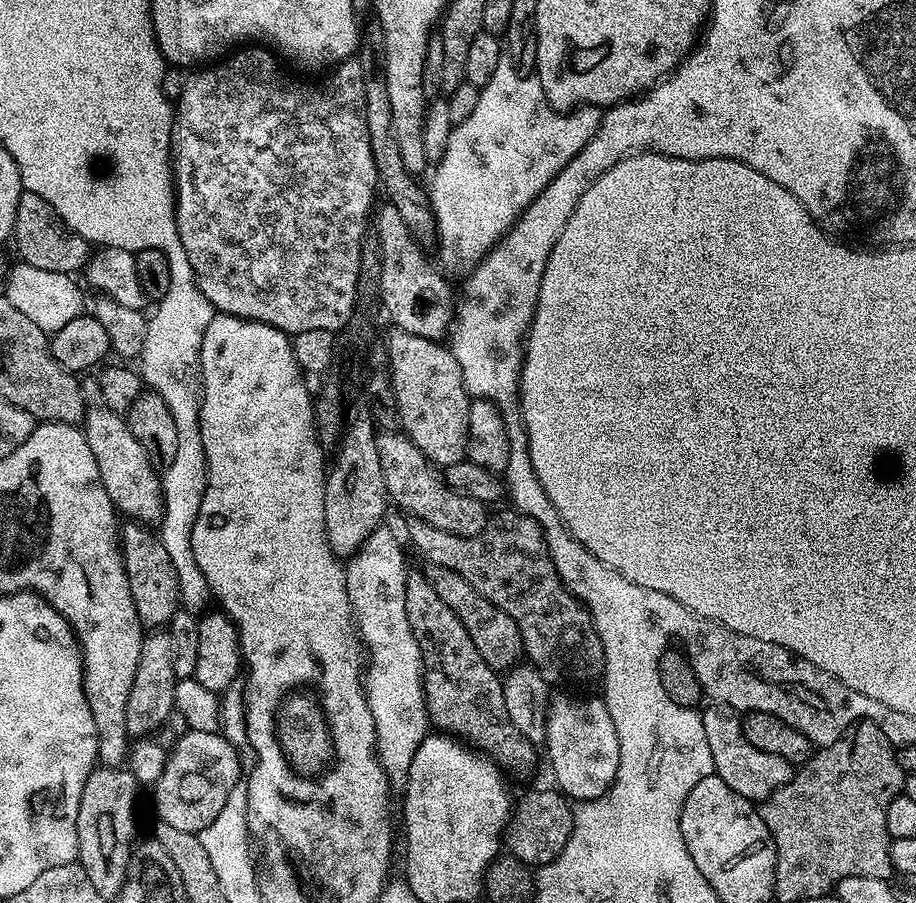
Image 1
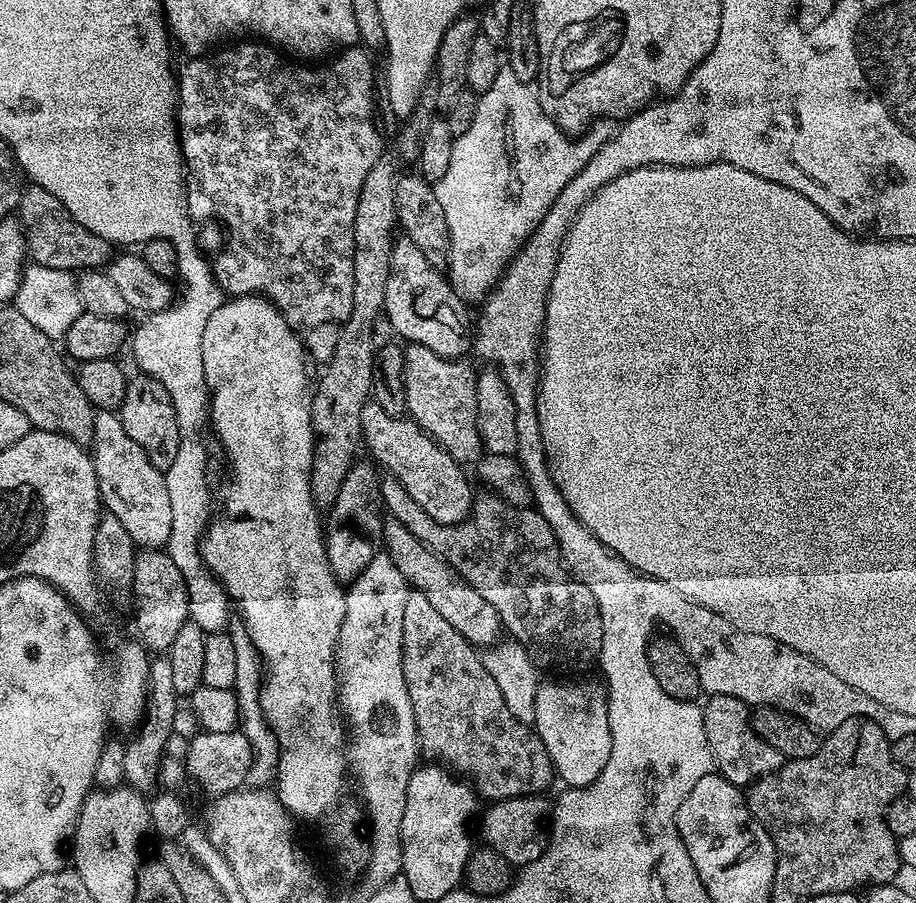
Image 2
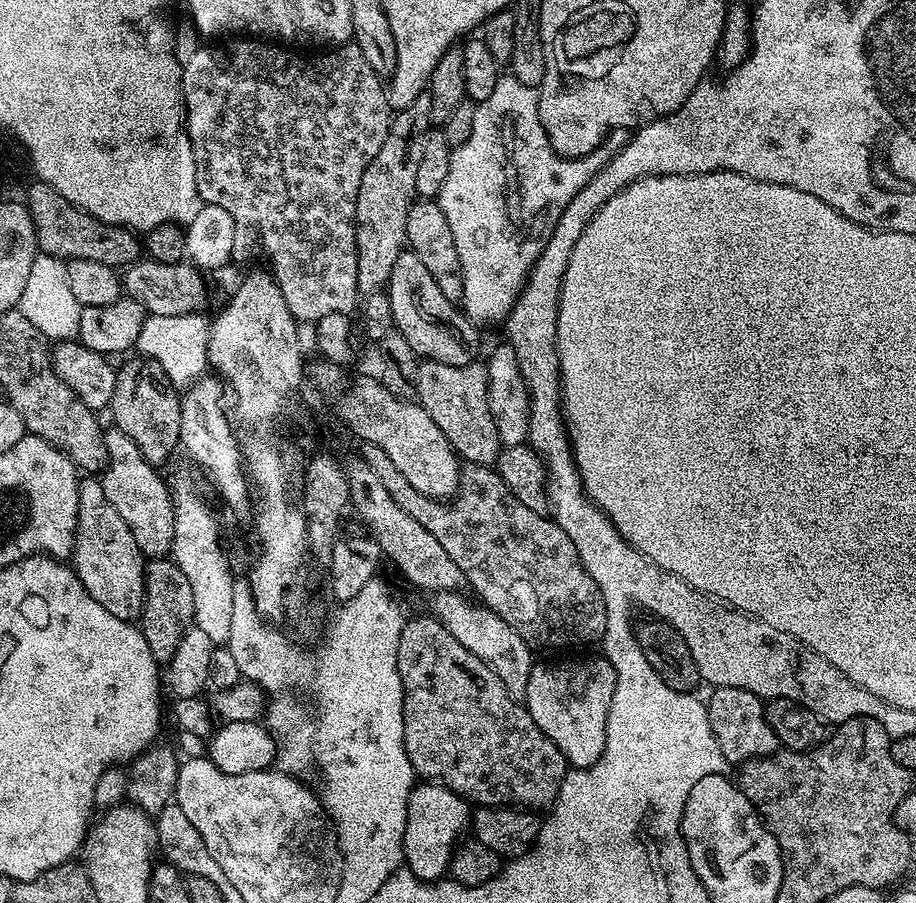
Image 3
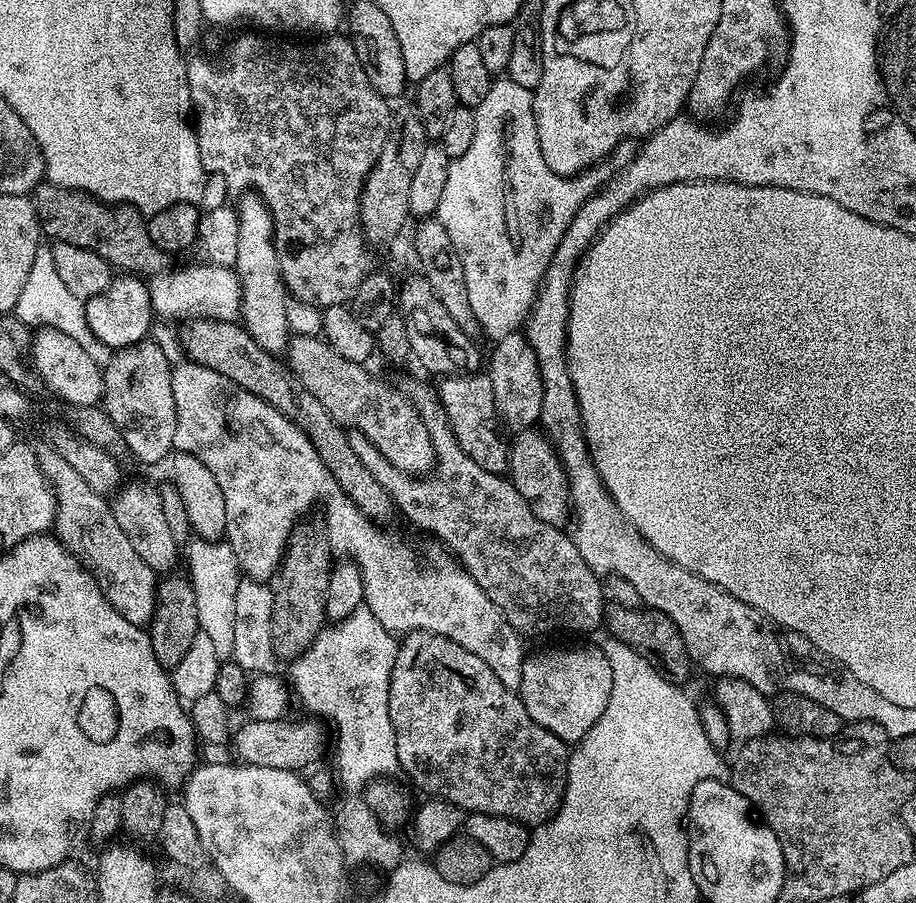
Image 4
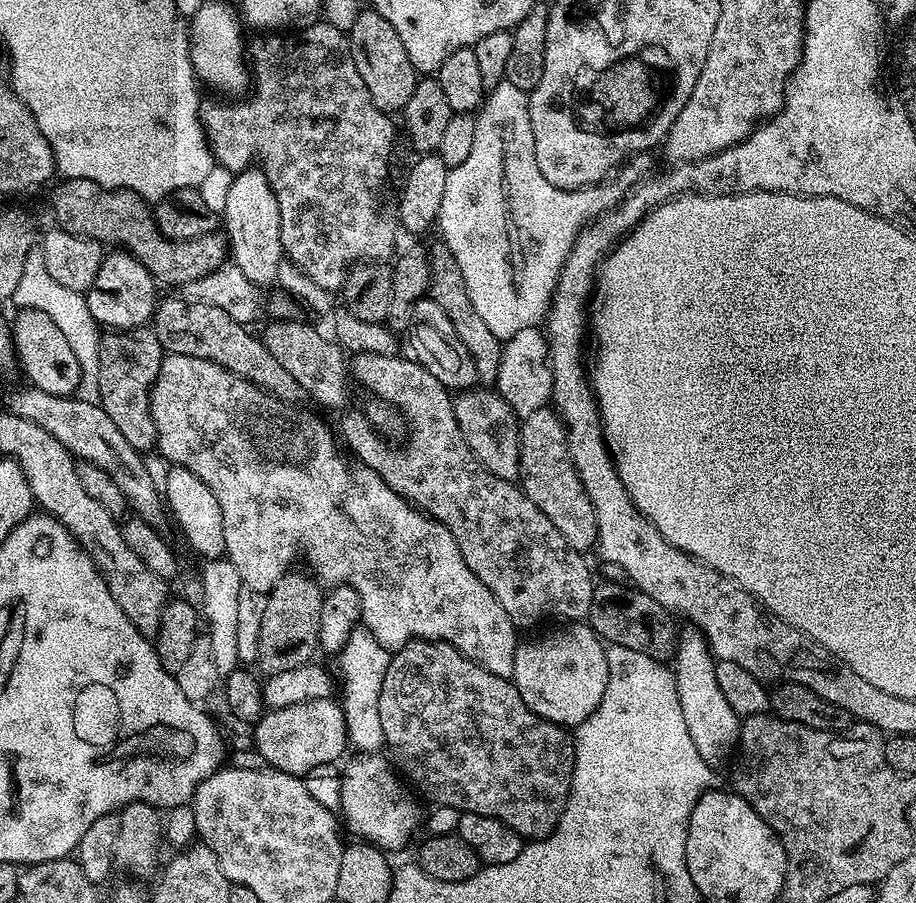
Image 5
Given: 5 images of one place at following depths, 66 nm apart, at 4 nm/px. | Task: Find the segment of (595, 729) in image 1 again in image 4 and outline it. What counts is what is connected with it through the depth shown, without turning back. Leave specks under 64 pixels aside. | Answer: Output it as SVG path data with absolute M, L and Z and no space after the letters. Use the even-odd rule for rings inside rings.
M603 647L548 648L533 656L525 655L518 695L526 706L526 714L538 726L550 730L559 740L579 742L594 722L602 718L613 686L614 674L610 674L610 662Z

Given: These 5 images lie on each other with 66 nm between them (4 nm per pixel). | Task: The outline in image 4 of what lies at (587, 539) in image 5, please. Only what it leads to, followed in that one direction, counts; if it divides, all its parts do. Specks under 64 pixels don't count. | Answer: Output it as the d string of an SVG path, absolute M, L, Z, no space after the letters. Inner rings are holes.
M535 427L517 431L513 436L516 437L511 437L510 440L507 475L518 490L518 494L526 498L530 510L534 510L539 520L555 528L563 529L567 520L569 523L573 511L568 495L568 475L562 466L560 455L543 431Z

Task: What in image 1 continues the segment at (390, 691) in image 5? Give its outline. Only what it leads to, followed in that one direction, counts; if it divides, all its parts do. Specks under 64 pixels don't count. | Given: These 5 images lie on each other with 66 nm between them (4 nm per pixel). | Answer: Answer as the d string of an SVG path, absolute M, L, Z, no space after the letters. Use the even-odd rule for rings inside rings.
M409 571L406 578L406 618L424 655L424 697L428 719L441 733L467 742L487 754L501 769L528 772L536 764L537 749L510 722L506 714L504 685L497 669L491 668L470 642L466 626L442 602L438 590L423 571Z

